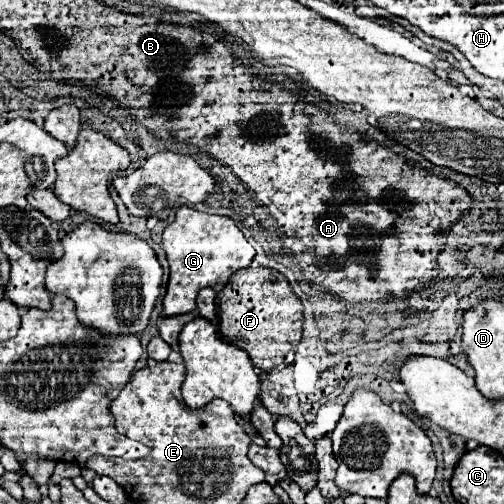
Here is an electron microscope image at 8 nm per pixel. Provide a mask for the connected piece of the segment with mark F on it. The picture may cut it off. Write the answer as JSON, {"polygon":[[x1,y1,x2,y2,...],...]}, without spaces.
{"polygon":[[261,266,237,270,229,278,229,284,217,294,217,300,221,334,243,348,259,370,269,372,277,368,303,336,303,302,297,298,287,278,277,270]]}

